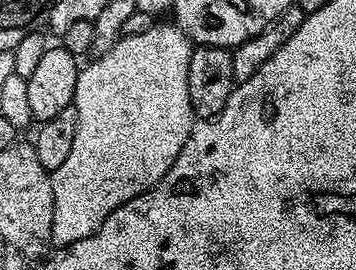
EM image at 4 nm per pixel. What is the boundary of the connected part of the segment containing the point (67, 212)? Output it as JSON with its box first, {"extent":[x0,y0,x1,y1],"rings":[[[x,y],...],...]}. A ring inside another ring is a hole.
{"extent":[51,22,195,249],"rings":[[[157,22],[154,23],[151,30],[147,30],[143,34],[122,36],[115,47],[109,50],[107,54],[90,59],[88,61],[90,64],[86,68],[84,65],[78,71],[75,94],[73,95],[73,105],[75,110],[79,110],[79,126],[75,126],[75,143],[71,145],[71,151],[68,152],[66,160],[63,161],[63,166],[59,166],[59,170],[51,173],[53,177],[51,238],[53,239],[52,247],[54,249],[66,248],[71,246],[71,242],[79,242],[79,238],[87,238],[91,234],[95,234],[99,230],[99,226],[103,226],[106,218],[119,206],[131,202],[131,198],[143,194],[147,189],[154,188],[163,178],[163,174],[167,174],[167,170],[171,170],[175,158],[179,158],[179,150],[183,150],[183,142],[187,142],[195,123],[193,107],[191,106],[191,94],[187,94],[187,66],[189,65],[191,42],[178,30],[176,23],[168,23],[161,24],[161,22]]]}

